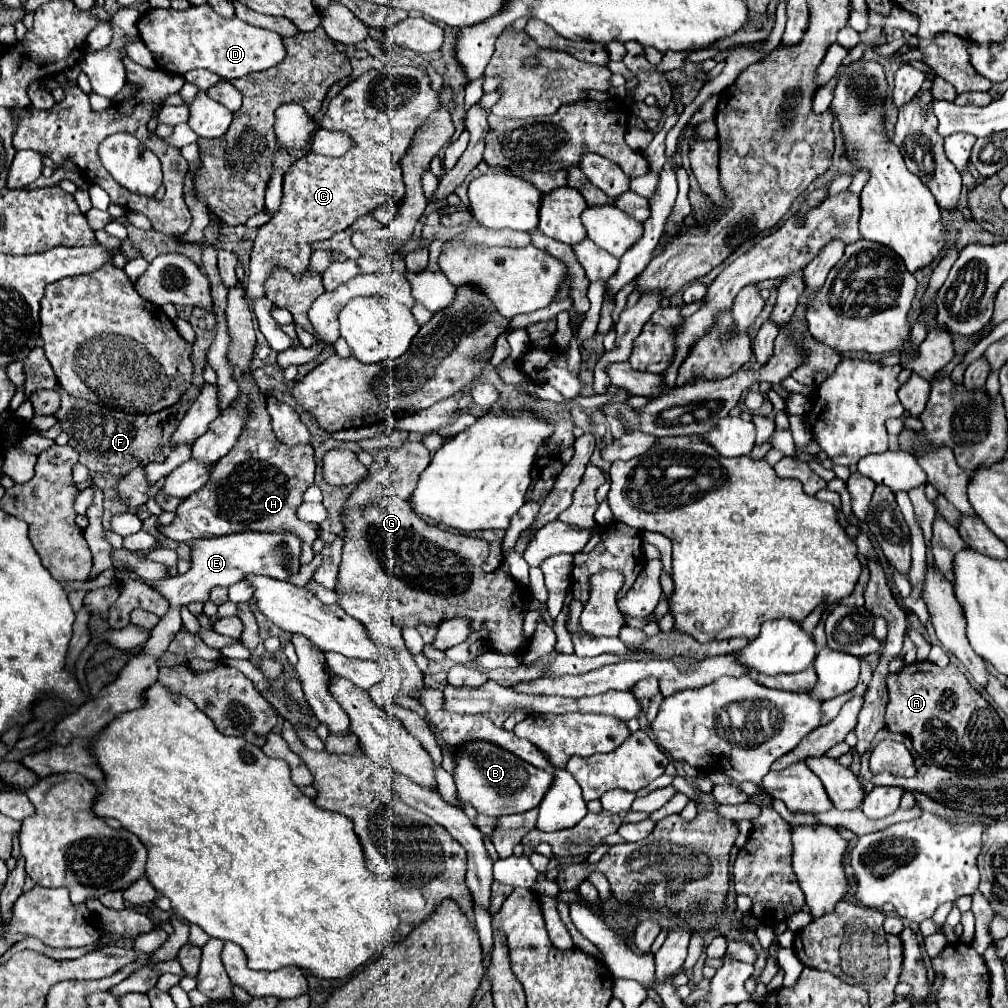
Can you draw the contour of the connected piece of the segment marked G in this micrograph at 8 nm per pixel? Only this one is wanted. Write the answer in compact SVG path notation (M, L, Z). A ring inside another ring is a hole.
M387 496L383 498L379 504L375 506L353 506L353 508L347 508L345 510L345 524L343 524L343 532L341 532L341 538L345 538L343 542L343 560L341 560L341 566L339 566L339 582L337 582L337 590L341 594L367 594L371 596L375 602L383 602L383 604L389 604L391 600L395 600L395 616L393 616L393 622L395 626L399 628L415 628L419 624L425 624L425 626L441 626L441 622L449 620L449 618L457 618L457 616L465 616L469 618L469 624L471 624L471 634L477 634L481 630L487 630L483 640L485 644L489 646L491 652L495 654L525 654L527 648L529 648L529 638L523 634L523 618L525 614L529 612L529 600L531 600L531 594L529 590L521 590L521 586L515 582L513 576L509 574L485 574L481 570L481 566L485 564L485 558L489 556L489 544L481 538L471 538L471 536L463 536L463 534L451 534L451 532L445 532L441 530L439 526L431 526L427 522L423 522L411 508L411 504L407 500L401 500L401 498L393 498L393 496Z

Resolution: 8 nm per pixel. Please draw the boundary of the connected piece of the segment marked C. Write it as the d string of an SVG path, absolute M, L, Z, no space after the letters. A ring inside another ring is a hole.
M415 66L369 70L329 102L321 126L345 132L353 140L353 146L341 158L310 152L289 168L283 180L283 204L279 212L259 228L253 244L245 290L249 302L267 296L265 282L275 268L285 268L301 278L309 268L311 242L327 240L335 232L347 230L359 216L373 212L377 206L401 204L405 196L401 158L411 148L415 132L437 108L439 94L431 88L427 72Z

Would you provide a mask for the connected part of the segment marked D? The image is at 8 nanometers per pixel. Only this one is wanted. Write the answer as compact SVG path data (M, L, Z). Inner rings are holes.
M209 4L189 6L189 10L149 8L139 20L139 36L151 50L157 66L165 72L185 74L205 68L225 80L235 80L251 72L261 72L277 66L285 58L281 36L269 30L255 28L237 16L221 18Z

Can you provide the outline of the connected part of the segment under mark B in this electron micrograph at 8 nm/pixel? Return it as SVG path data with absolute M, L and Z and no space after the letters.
M469 742L469 746L461 746L453 758L453 780L457 786L457 798L461 802L471 804L483 816L509 816L527 812L539 806L547 788L551 786L551 772L537 770L521 758L509 754L509 750L501 750L491 742Z

